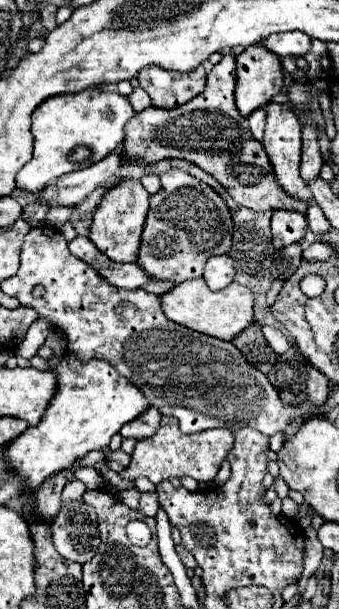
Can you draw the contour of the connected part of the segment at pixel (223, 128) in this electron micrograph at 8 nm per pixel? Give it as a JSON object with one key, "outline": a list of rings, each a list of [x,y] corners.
{"outline":[[[222,55],[222,61],[208,73],[206,89],[176,109],[148,107],[126,123],[126,143],[122,151],[132,161],[154,163],[164,157],[186,159],[208,171],[228,189],[236,203],[252,211],[290,209],[306,213],[308,203],[288,195],[276,181],[274,167],[258,139],[252,137],[246,117],[234,103],[236,89],[236,55]]]}

